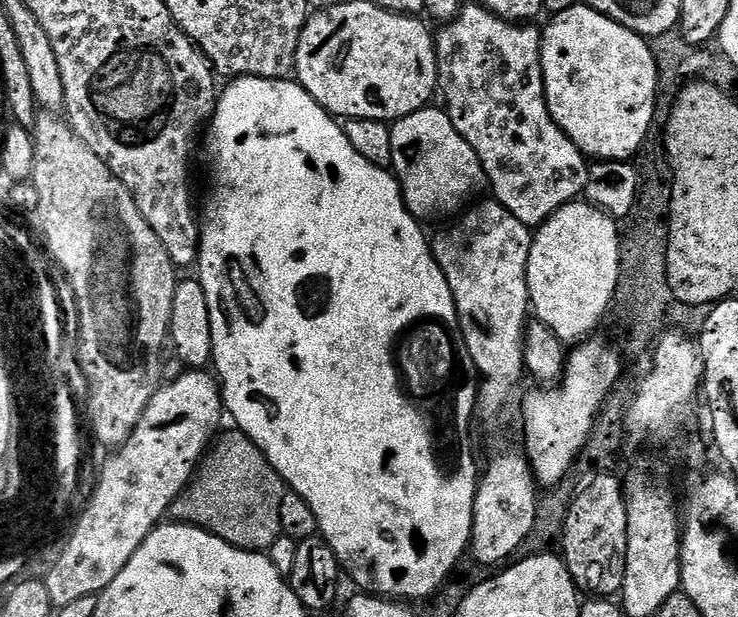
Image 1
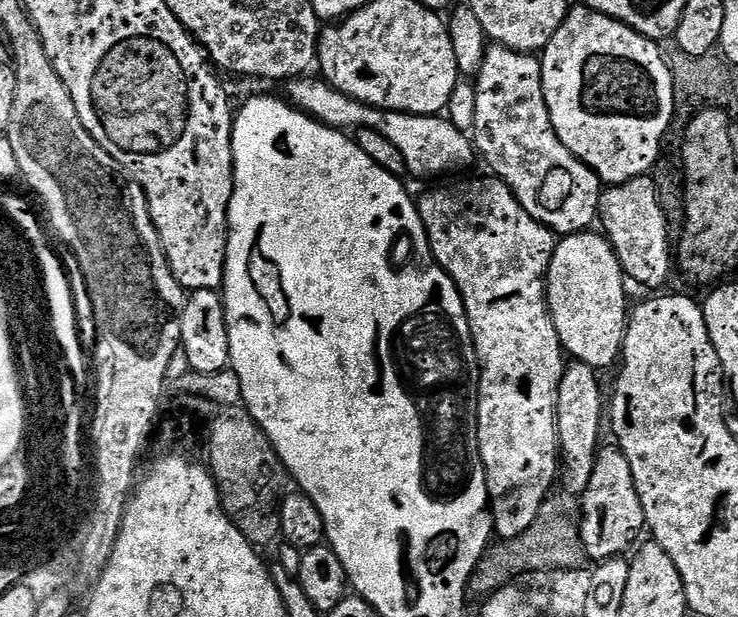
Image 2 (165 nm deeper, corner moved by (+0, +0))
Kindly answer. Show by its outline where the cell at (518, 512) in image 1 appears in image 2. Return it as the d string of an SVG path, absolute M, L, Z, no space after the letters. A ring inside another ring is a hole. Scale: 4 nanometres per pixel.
M495 178L488 180L464 180L461 184L452 184L449 188L436 188L433 192L428 192L424 197L419 197L418 207L422 226L428 235L432 257L437 264L451 276L456 284L456 289L462 294L464 299L464 309L470 322L472 331L472 341L476 347L476 356L480 360L480 391L478 393L480 401L476 407L476 429L478 430L478 446L480 447L480 457L482 466L486 470L484 481L488 484L488 503L490 505L490 515L492 527L495 535L501 541L519 540L521 534L531 529L534 521L541 519L541 508L544 500L553 491L558 480L558 441L556 438L556 403L558 402L558 386L564 373L566 363L566 353L560 347L558 330L552 321L552 315L548 312L548 298L546 295L546 277L548 274L548 264L552 260L552 255L558 243L557 237L551 228L545 224L539 224L518 202L518 198L504 183Z

